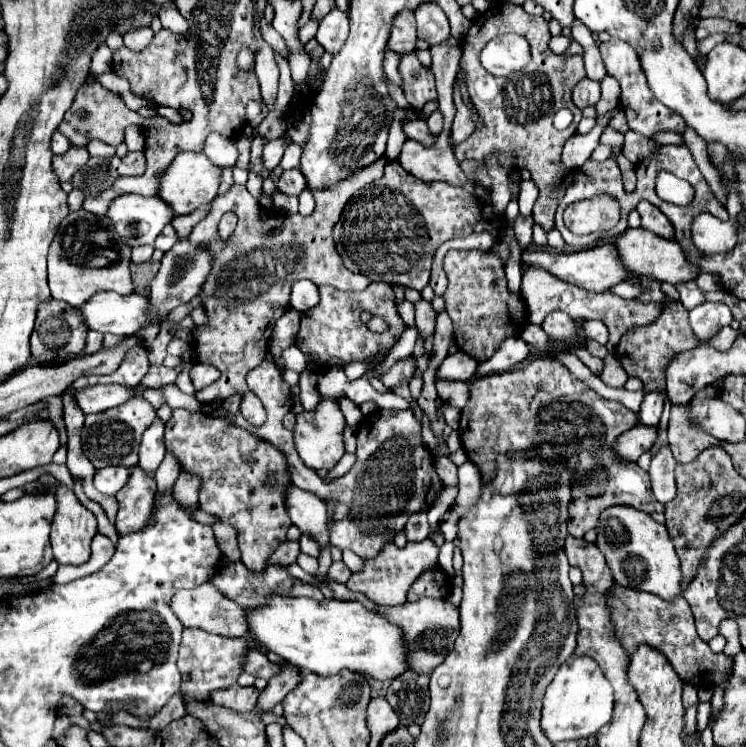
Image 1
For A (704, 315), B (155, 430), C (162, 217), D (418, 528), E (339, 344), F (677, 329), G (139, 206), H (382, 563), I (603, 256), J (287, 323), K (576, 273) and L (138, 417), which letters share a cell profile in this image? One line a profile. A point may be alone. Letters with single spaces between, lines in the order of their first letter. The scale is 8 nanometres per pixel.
A
B
C G
D
E
F
H
I K
J
L

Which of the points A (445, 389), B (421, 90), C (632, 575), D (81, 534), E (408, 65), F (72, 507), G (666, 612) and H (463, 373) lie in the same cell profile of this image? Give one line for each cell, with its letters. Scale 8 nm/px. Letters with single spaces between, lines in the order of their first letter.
A
B E
C
D F
G
H

